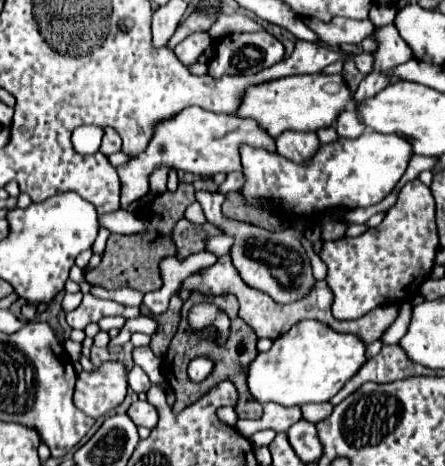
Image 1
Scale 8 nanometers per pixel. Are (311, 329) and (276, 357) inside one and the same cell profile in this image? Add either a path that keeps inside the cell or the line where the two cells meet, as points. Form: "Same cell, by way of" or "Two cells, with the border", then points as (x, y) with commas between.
Same cell, by way of (277, 357)

